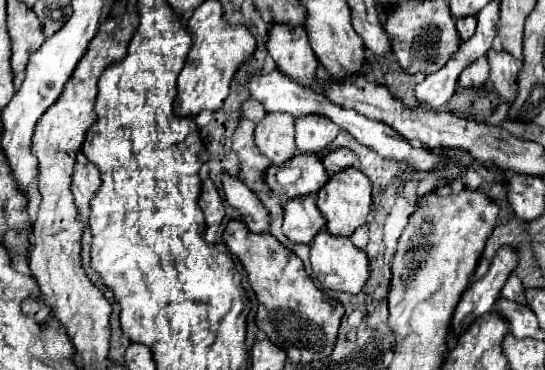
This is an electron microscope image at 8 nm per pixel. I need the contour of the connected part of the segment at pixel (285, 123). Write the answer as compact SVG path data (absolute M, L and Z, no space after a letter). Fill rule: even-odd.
M266 114L254 132L256 144L276 166L298 154L294 142L294 118L290 114Z

